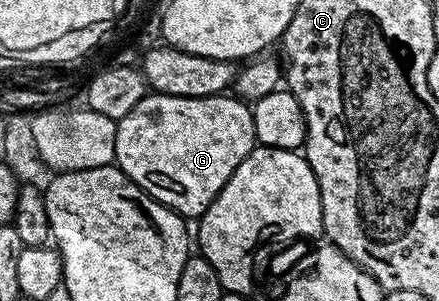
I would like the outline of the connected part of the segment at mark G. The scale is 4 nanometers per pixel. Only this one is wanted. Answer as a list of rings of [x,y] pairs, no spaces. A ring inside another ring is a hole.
[[[157,93],[146,94],[134,106],[132,113],[128,113],[123,119],[117,120],[114,128],[114,163],[135,185],[140,189],[144,189],[153,199],[160,201],[164,206],[173,207],[183,217],[191,217],[190,215],[201,217],[206,212],[206,206],[216,198],[220,193],[220,189],[224,189],[224,185],[228,181],[228,177],[232,177],[236,165],[240,165],[240,161],[244,161],[244,157],[248,157],[256,146],[253,110],[241,98],[233,97],[234,99],[229,99],[228,96],[229,94],[226,93],[205,95],[204,97],[176,97],[175,95],[160,95]]]

